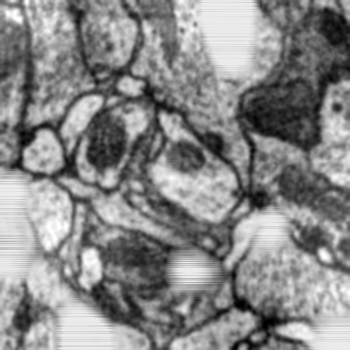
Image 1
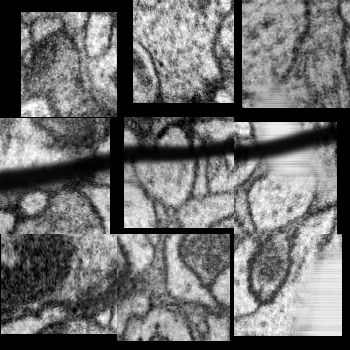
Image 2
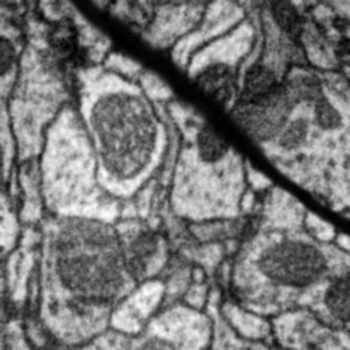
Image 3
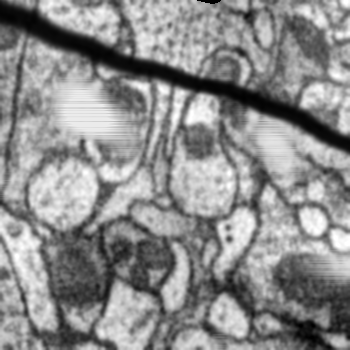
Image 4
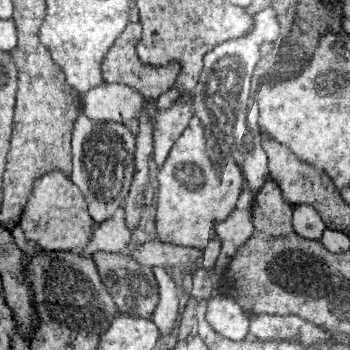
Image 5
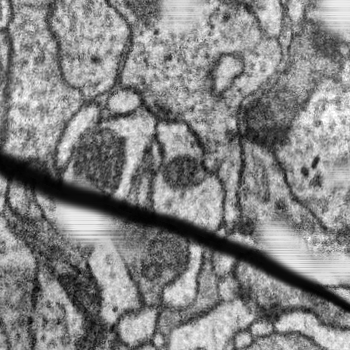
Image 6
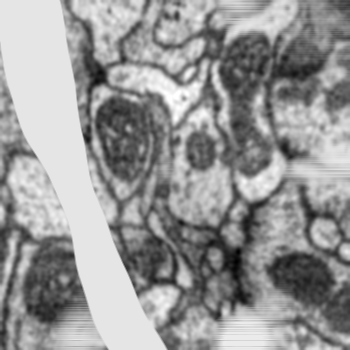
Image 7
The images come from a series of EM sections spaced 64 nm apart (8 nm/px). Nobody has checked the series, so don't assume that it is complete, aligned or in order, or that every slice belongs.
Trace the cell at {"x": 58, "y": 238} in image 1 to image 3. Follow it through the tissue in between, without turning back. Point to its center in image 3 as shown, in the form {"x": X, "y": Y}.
{"x": 69, "y": 164}

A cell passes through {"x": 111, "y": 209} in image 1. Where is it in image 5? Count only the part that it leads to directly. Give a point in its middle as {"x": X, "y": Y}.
{"x": 153, "y": 254}

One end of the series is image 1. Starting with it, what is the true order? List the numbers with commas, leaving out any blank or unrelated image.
1, 6, 2, 4, 5, 7, 3

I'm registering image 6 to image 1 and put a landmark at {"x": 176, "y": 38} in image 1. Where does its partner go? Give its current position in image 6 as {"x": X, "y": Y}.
{"x": 170, "y": 47}

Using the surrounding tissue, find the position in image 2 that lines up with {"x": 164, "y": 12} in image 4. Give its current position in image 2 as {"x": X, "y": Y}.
{"x": 182, "y": 12}

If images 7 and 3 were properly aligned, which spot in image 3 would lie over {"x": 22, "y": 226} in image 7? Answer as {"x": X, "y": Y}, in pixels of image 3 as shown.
{"x": 42, "y": 213}

